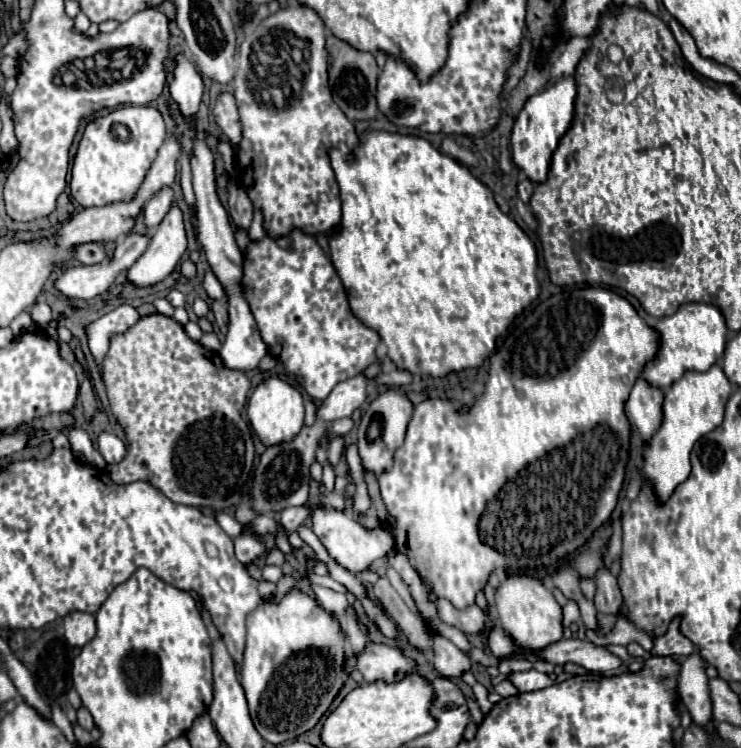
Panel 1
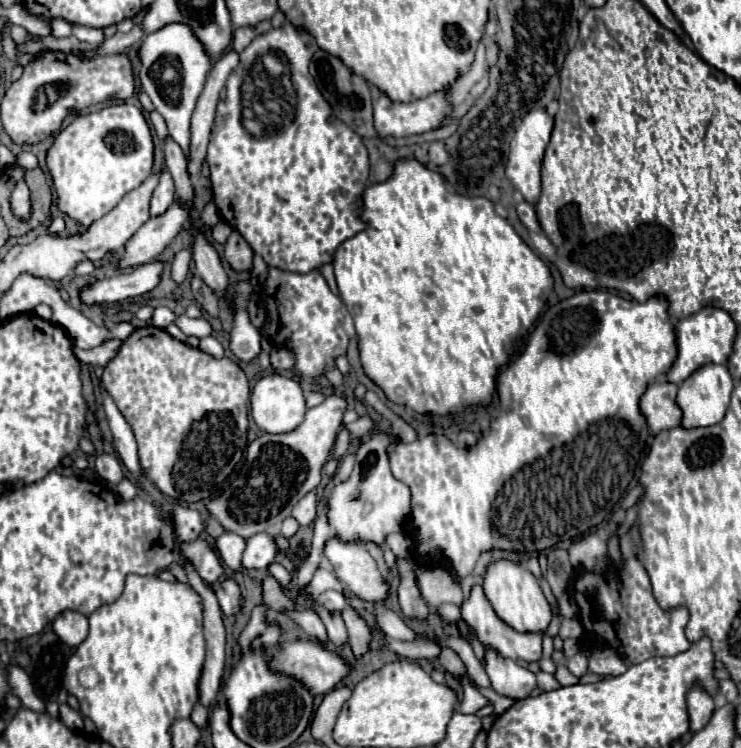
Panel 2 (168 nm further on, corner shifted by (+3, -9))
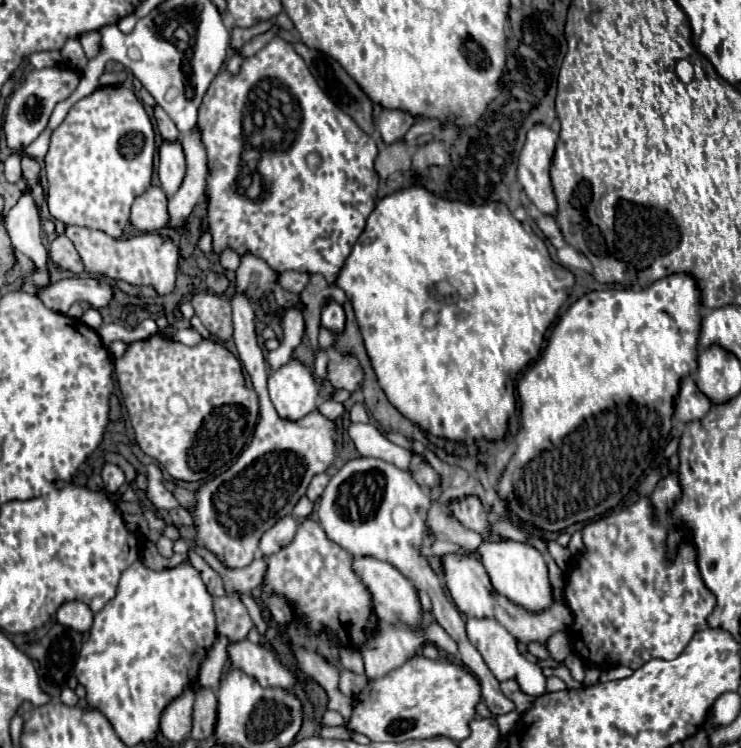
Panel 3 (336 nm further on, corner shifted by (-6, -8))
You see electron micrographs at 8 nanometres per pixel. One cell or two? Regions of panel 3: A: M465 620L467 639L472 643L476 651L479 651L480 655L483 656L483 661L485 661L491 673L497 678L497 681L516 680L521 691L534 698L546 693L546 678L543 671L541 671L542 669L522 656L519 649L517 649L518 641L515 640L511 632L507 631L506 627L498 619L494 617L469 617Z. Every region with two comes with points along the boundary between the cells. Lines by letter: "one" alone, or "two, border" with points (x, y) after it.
A: one

